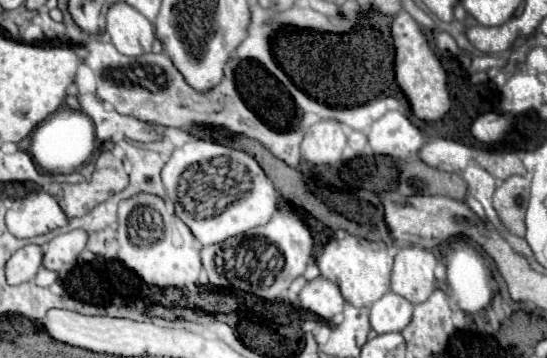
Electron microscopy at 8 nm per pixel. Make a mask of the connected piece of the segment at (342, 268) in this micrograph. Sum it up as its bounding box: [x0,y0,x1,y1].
[317,235,393,307]

